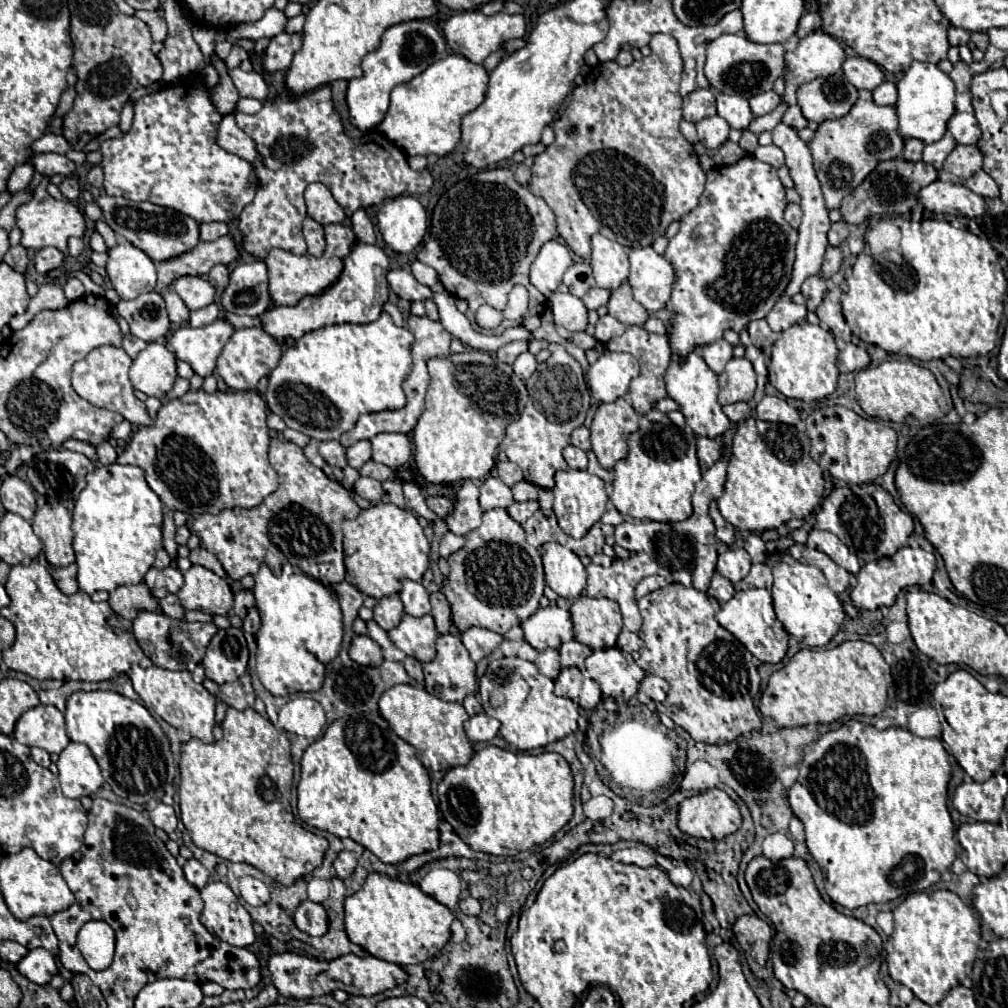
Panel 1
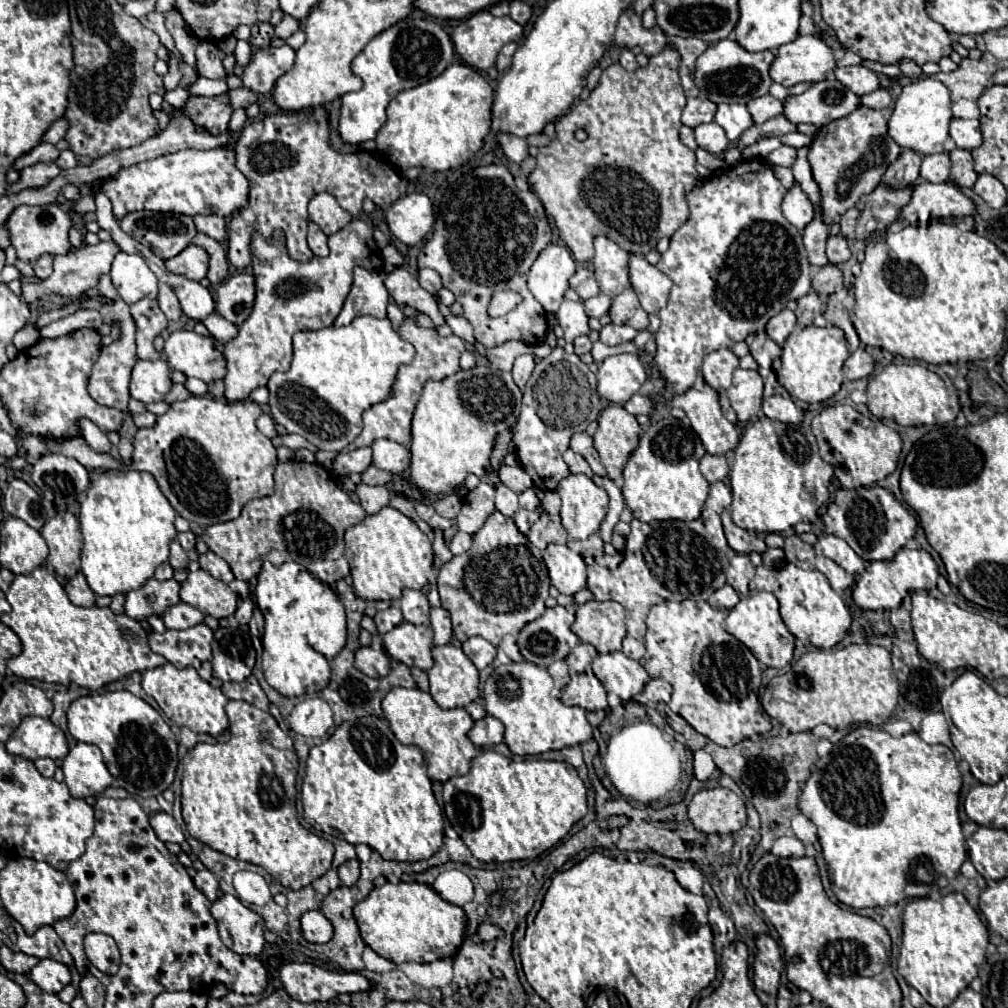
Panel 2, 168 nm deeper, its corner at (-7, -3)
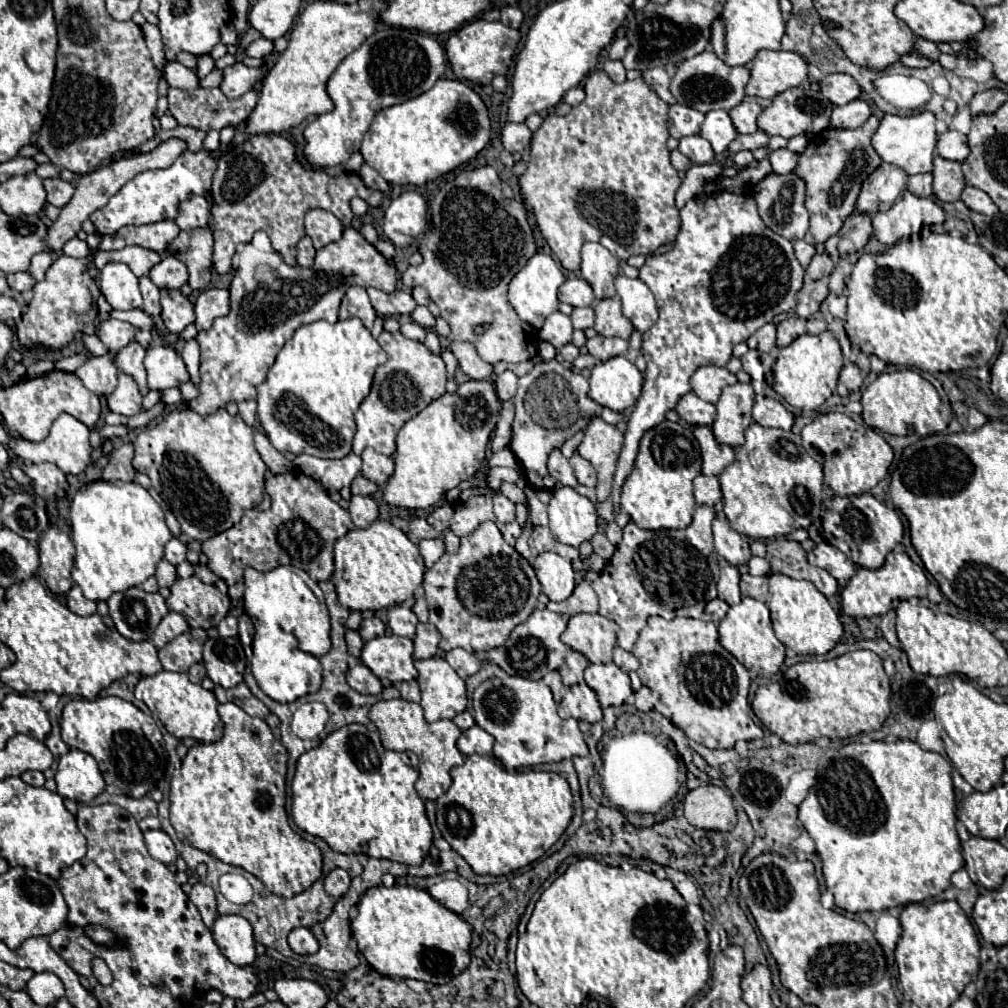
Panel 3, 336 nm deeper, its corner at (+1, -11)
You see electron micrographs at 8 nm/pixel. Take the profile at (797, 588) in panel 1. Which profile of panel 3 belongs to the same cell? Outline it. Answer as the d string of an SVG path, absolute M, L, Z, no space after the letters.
M771 574L769 576L769 610L773 620L775 636L787 646L793 648L797 654L821 656L835 648L835 644L843 636L843 624L838 613L831 608L829 600L807 580L795 580L785 574Z

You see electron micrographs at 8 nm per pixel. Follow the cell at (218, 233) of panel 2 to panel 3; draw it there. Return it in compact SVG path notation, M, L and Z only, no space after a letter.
M193 196L189 202L181 202L179 216L177 216L177 226L181 230L195 230L195 228L207 228L211 218L211 208L207 198L203 196Z

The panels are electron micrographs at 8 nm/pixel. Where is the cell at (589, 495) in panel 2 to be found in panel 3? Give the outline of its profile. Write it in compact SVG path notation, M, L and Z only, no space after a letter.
M559 486L549 502L549 528L561 544L577 548L595 536L597 510L587 496L569 486Z

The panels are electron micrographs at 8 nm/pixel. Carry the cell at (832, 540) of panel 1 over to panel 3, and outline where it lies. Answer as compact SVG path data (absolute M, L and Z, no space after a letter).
M823 542L823 544L817 544L812 551L807 554L808 562L811 565L819 566L823 570L827 570L833 578L837 578L839 586L845 588L847 582L855 576L857 572L857 566L841 552L841 550L835 550L835 546Z

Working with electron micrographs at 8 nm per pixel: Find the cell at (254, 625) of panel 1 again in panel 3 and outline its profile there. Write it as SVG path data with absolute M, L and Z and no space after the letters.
M247 614L239 616L239 640L245 648L252 646L253 634L255 634L255 626L251 618Z

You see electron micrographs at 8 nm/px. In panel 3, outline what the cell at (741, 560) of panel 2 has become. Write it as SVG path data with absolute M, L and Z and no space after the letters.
M725 566L721 570L721 578L717 582L717 590L719 590L719 598L725 600L729 606L739 604L739 570L735 566Z

